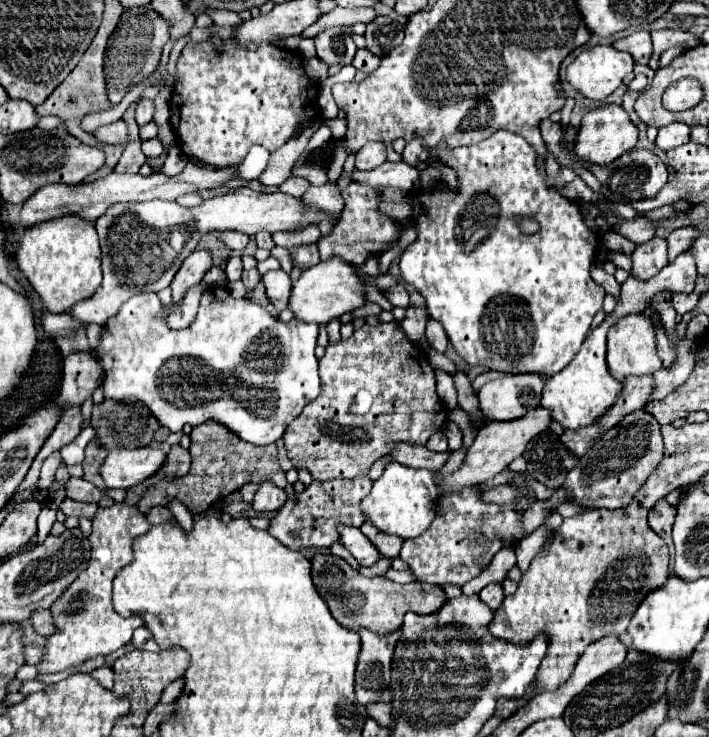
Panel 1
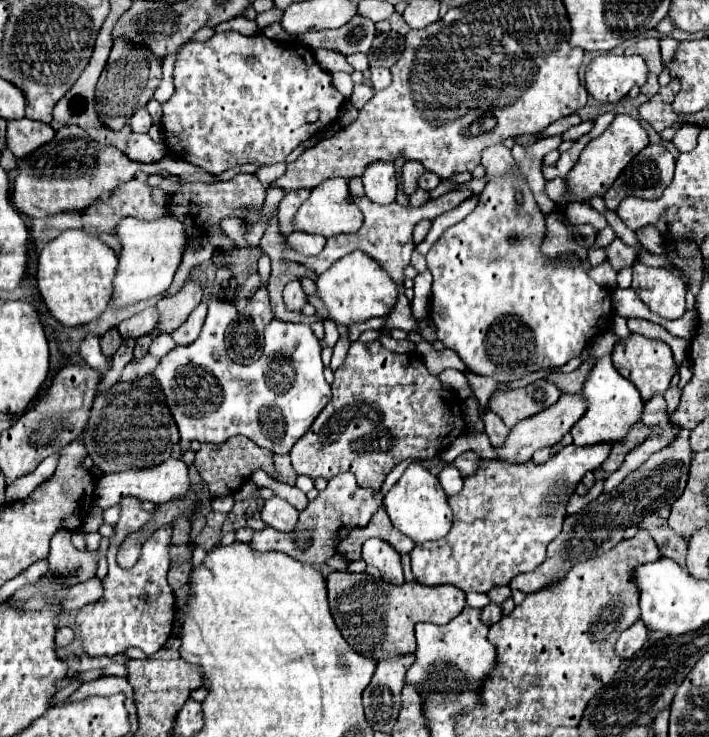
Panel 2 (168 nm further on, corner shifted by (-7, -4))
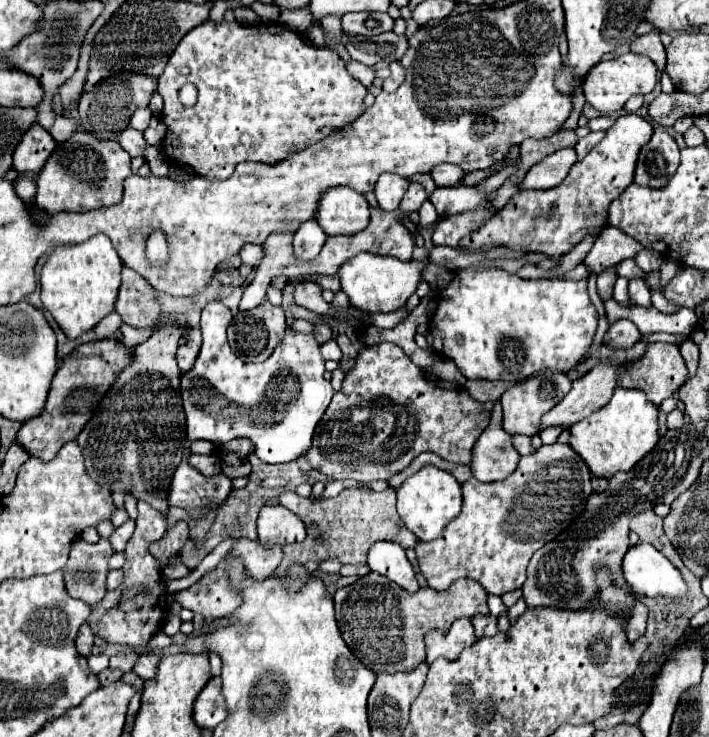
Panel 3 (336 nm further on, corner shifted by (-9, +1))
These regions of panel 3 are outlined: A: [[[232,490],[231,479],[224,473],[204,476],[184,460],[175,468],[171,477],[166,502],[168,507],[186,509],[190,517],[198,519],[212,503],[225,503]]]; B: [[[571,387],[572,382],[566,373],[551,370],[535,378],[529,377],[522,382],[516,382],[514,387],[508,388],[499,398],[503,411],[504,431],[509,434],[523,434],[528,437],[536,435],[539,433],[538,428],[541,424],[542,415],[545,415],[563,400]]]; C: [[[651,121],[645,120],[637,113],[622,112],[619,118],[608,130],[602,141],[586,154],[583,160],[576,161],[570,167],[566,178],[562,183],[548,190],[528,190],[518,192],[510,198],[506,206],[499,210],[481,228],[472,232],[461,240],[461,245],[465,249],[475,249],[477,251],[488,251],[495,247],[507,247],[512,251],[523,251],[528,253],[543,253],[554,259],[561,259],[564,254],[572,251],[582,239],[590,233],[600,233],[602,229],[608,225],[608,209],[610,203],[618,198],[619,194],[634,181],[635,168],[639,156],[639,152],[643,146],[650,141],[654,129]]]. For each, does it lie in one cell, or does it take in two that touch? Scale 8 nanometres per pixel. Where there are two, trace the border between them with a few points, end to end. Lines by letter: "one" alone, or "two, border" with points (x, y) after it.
A: one
B: one
C: one

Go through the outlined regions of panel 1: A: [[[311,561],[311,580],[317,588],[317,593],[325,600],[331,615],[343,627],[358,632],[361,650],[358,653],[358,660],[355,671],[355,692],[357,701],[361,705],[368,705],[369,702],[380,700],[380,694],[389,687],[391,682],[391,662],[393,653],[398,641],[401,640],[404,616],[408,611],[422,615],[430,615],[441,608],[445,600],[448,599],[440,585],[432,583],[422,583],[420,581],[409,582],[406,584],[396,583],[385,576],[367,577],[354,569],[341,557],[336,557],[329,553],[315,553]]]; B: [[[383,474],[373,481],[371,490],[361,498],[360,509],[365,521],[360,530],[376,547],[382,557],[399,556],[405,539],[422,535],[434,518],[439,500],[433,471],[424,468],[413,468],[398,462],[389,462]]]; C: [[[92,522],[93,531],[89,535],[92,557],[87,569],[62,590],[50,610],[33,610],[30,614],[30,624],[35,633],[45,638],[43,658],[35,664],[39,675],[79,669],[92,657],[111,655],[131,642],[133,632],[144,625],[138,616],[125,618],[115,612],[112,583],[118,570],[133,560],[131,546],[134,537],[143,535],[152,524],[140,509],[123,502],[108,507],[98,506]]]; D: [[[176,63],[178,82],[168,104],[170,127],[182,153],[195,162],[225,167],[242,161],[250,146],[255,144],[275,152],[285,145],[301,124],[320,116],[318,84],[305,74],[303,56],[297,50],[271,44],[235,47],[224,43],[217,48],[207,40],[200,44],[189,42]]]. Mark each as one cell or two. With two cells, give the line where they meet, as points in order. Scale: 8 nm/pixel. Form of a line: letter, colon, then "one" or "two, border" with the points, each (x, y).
A: two, border (399, 629), (396, 628), (390, 632), (379, 633), (362, 627), (358, 631)
B: two, border (366, 520), (379, 531), (400, 536), (404, 539)
C: two, border (50, 610), (53, 631), (45, 638)
D: one

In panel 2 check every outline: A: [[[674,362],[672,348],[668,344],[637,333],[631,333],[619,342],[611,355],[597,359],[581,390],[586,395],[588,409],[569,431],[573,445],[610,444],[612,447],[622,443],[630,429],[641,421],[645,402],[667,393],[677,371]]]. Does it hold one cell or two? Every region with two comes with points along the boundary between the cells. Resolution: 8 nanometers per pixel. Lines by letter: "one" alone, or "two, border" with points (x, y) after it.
A: two, border (611, 355), (611, 363), (615, 370), (632, 383), (645, 401)

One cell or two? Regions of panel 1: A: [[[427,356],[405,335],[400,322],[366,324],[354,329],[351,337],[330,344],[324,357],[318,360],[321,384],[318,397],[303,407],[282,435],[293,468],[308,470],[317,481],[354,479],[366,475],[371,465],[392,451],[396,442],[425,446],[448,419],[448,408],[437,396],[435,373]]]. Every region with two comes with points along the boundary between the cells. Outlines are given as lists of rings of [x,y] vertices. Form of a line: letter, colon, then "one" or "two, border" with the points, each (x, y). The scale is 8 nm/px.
A: one

